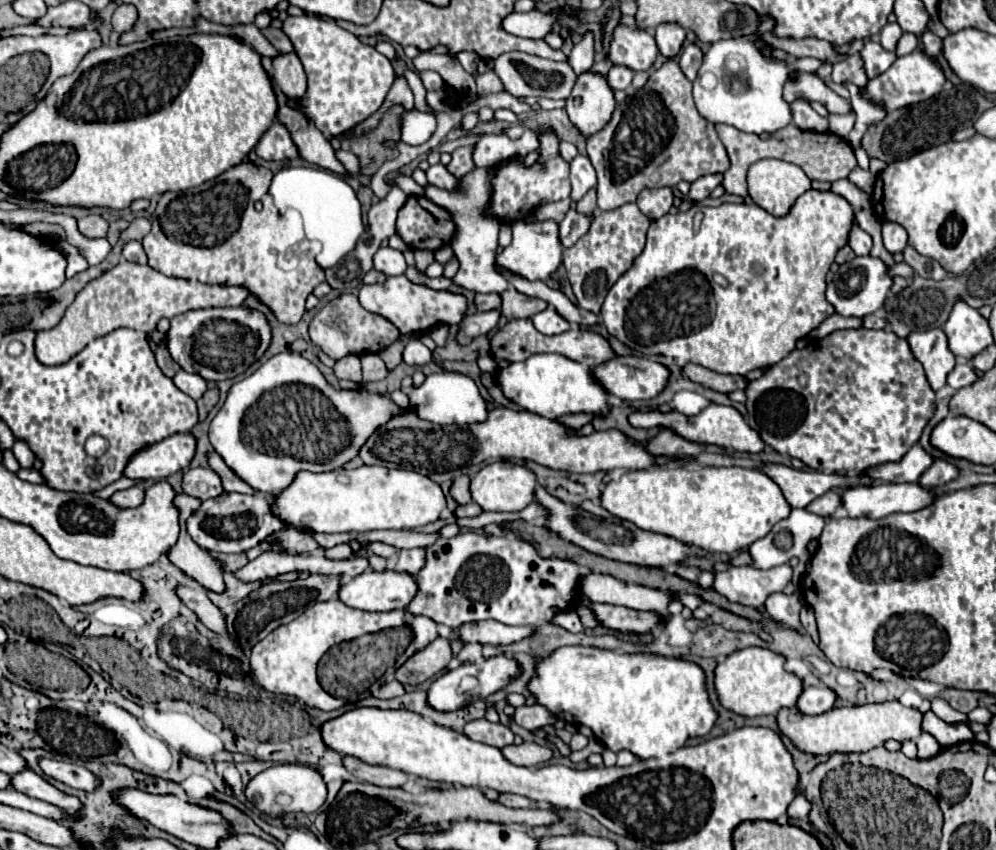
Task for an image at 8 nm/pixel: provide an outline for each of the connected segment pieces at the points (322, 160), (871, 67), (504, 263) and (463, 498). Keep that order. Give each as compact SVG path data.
M275 88L277 92L277 100L279 100L279 112L277 118L289 128L293 142L299 148L299 156L303 160L307 160L309 164L341 174L341 176L349 176L347 168L337 160L335 150L331 146L331 142L323 136L323 132L319 132L319 128L311 128L311 122L307 120L307 116L303 116L301 110L293 110L285 104L285 96Z
M873 40L865 42L859 56L863 60L863 70L865 70L869 80L873 80L875 76L881 76L897 60L895 52L883 50L883 46L879 42L873 42Z
M515 220L511 224L511 230L513 230L513 242L497 254L497 264L501 268L525 276L527 280L547 280L553 272L557 272L557 268L563 262L563 244L559 240L557 222L545 220L545 222L527 224L525 220Z
M461 474L453 480L453 486L451 486L451 494L453 498L459 502L459 504L469 504L471 502L471 492L469 492L469 482L471 478L467 474Z

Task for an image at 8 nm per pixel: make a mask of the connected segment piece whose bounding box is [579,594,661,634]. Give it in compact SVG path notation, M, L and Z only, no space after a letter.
M581 594L579 604L585 604L589 608L593 608L593 612L597 614L597 618L601 620L603 626L607 626L609 630L619 630L619 632L645 634L645 632L651 632L661 620L659 614L655 614L655 612L637 612L637 610L623 608L623 606L593 604L593 602L585 600L583 594Z

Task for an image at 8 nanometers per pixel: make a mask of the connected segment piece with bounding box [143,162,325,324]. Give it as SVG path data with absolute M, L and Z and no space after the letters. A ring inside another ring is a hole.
M241 162L235 168L223 172L221 176L181 192L165 192L151 216L153 230L143 238L143 248L149 258L149 266L165 276L189 278L207 284L227 284L227 286L247 286L251 294L259 296L273 314L283 324L297 324L305 314L305 300L313 288L325 282L325 270L315 264L311 256L311 244L305 240L305 232L295 232L289 226L301 224L295 210L281 212L271 194L269 184L273 172L251 162ZM255 202L263 204L263 210L255 210Z

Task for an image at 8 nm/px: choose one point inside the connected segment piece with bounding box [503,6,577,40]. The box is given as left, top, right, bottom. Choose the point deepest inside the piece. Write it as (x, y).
(535, 24)

